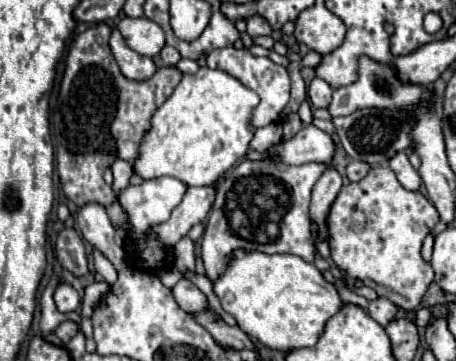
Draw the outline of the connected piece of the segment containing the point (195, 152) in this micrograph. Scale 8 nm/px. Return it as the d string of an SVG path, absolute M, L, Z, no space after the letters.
M201 67L195 75L183 75L175 91L153 113L151 127L149 131L145 131L139 145L139 155L133 161L133 173L137 173L145 181L169 175L183 181L187 187L215 183L223 173L227 173L235 163L239 163L245 157L249 141L253 139L255 133L255 127L251 125L251 109L257 103L259 103L257 93L247 89L243 83L239 83L225 71Z

